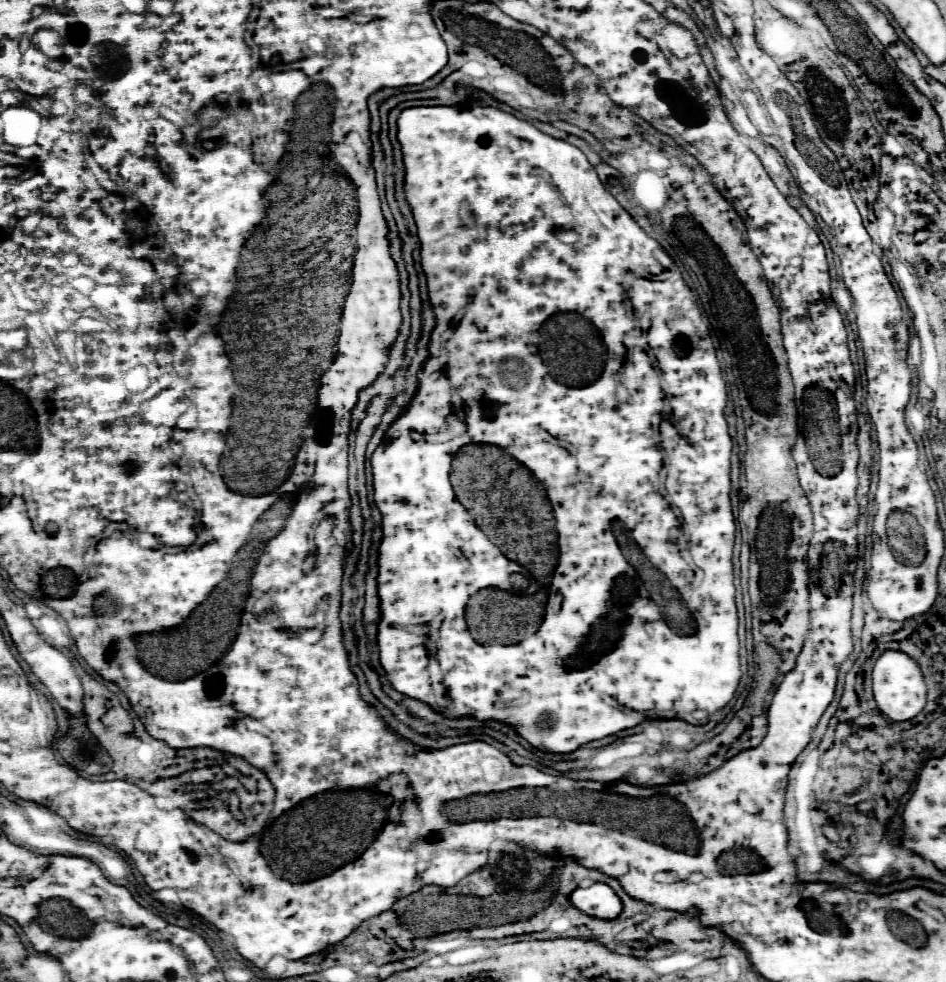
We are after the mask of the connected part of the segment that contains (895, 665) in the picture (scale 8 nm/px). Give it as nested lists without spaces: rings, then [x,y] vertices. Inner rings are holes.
[[[889,650],[876,661],[875,668],[872,671],[872,690],[879,710],[891,720],[899,720],[899,722],[911,720],[925,706],[927,688],[925,688],[924,676],[919,670],[919,666],[903,652]]]

